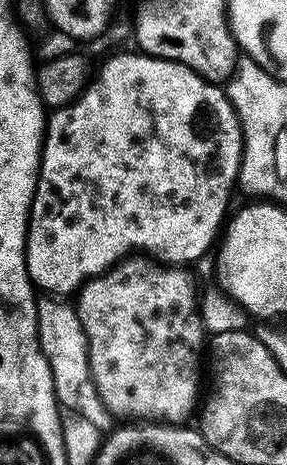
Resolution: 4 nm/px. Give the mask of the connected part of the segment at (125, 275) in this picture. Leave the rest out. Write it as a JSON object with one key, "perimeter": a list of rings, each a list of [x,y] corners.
{"perimeter":[[[131,256],[122,260],[106,270],[98,278],[91,278],[81,287],[75,298],[75,309],[79,320],[83,324],[83,330],[89,341],[89,367],[93,376],[93,383],[97,386],[99,396],[103,404],[114,416],[120,414],[133,414],[137,420],[162,420],[170,424],[181,424],[186,421],[185,417],[189,413],[196,411],[199,406],[199,394],[197,398],[197,389],[201,386],[201,366],[203,370],[203,347],[207,342],[207,331],[201,325],[201,311],[199,309],[199,290],[193,287],[191,279],[185,275],[186,271],[181,268],[166,268],[153,260],[146,260],[141,256]]]}

